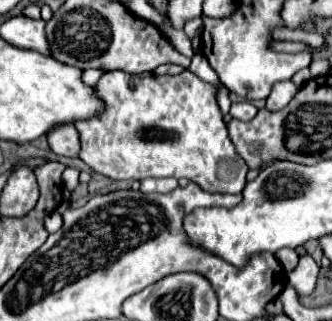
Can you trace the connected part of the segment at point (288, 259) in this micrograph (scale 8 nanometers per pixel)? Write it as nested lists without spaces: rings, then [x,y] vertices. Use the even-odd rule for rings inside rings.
[[[279,249],[279,253],[275,253],[275,257],[281,261],[281,265],[283,265],[287,271],[295,269],[297,259],[299,259],[299,255],[295,253],[295,249]]]

